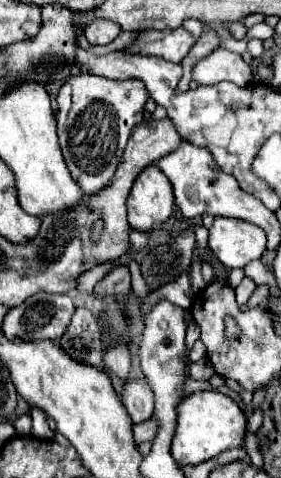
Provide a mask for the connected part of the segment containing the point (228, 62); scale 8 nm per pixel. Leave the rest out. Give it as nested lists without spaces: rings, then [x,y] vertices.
[[[214,49],[210,55],[200,59],[192,71],[194,81],[202,85],[214,85],[220,81],[232,81],[236,85],[246,85],[254,81],[254,73],[244,59],[226,49]]]

